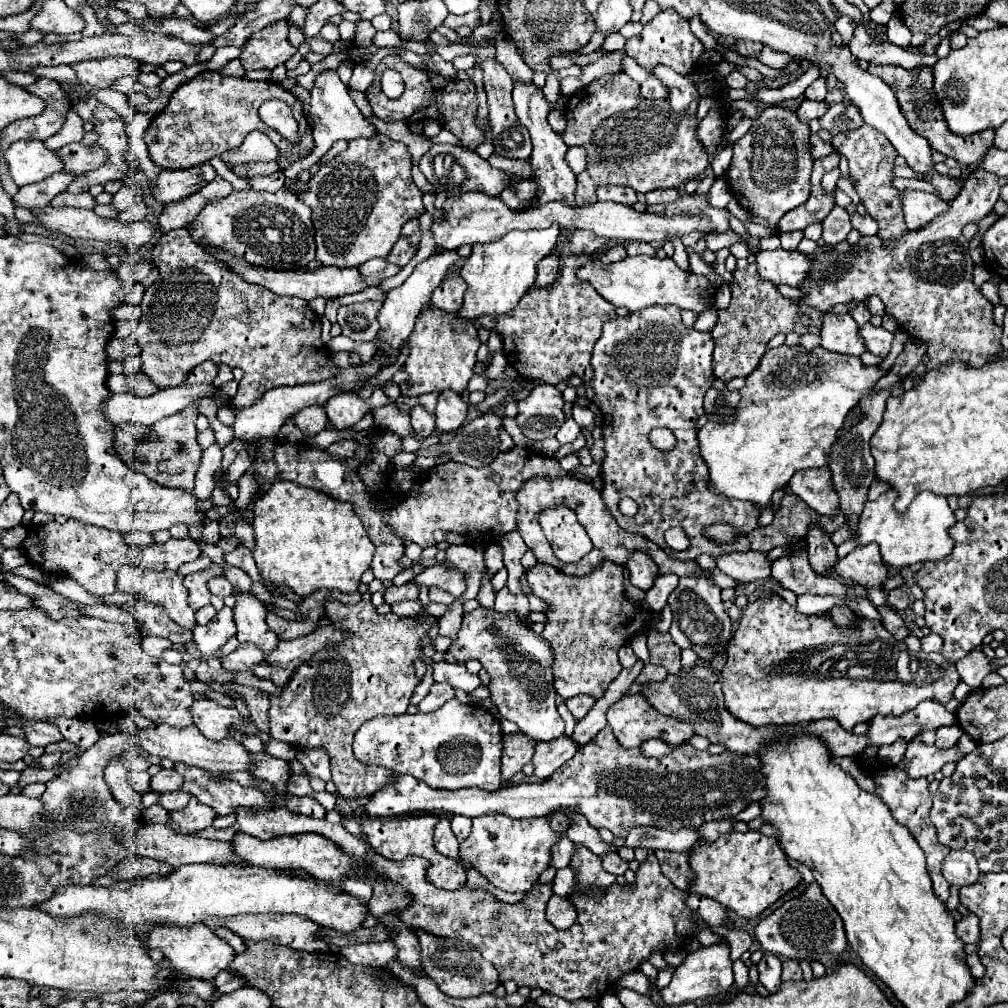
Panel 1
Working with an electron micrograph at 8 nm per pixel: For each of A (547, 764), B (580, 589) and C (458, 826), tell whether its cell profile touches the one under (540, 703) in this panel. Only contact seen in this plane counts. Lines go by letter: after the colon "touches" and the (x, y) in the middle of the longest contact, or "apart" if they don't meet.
A: touches (550, 740)
B: touches (551, 665)
C: apart

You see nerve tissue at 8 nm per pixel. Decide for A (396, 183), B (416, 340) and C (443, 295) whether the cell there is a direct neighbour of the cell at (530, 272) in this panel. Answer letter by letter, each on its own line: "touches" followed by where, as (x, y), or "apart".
A: apart
B: touches (464, 319)
C: touches (463, 291)

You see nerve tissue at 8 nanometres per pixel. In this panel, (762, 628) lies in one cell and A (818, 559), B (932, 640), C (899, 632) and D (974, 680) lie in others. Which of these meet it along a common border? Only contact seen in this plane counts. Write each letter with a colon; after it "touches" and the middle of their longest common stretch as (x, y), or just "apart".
A: apart
B: touches (930, 652)
C: touches (890, 632)
D: touches (956, 671)

